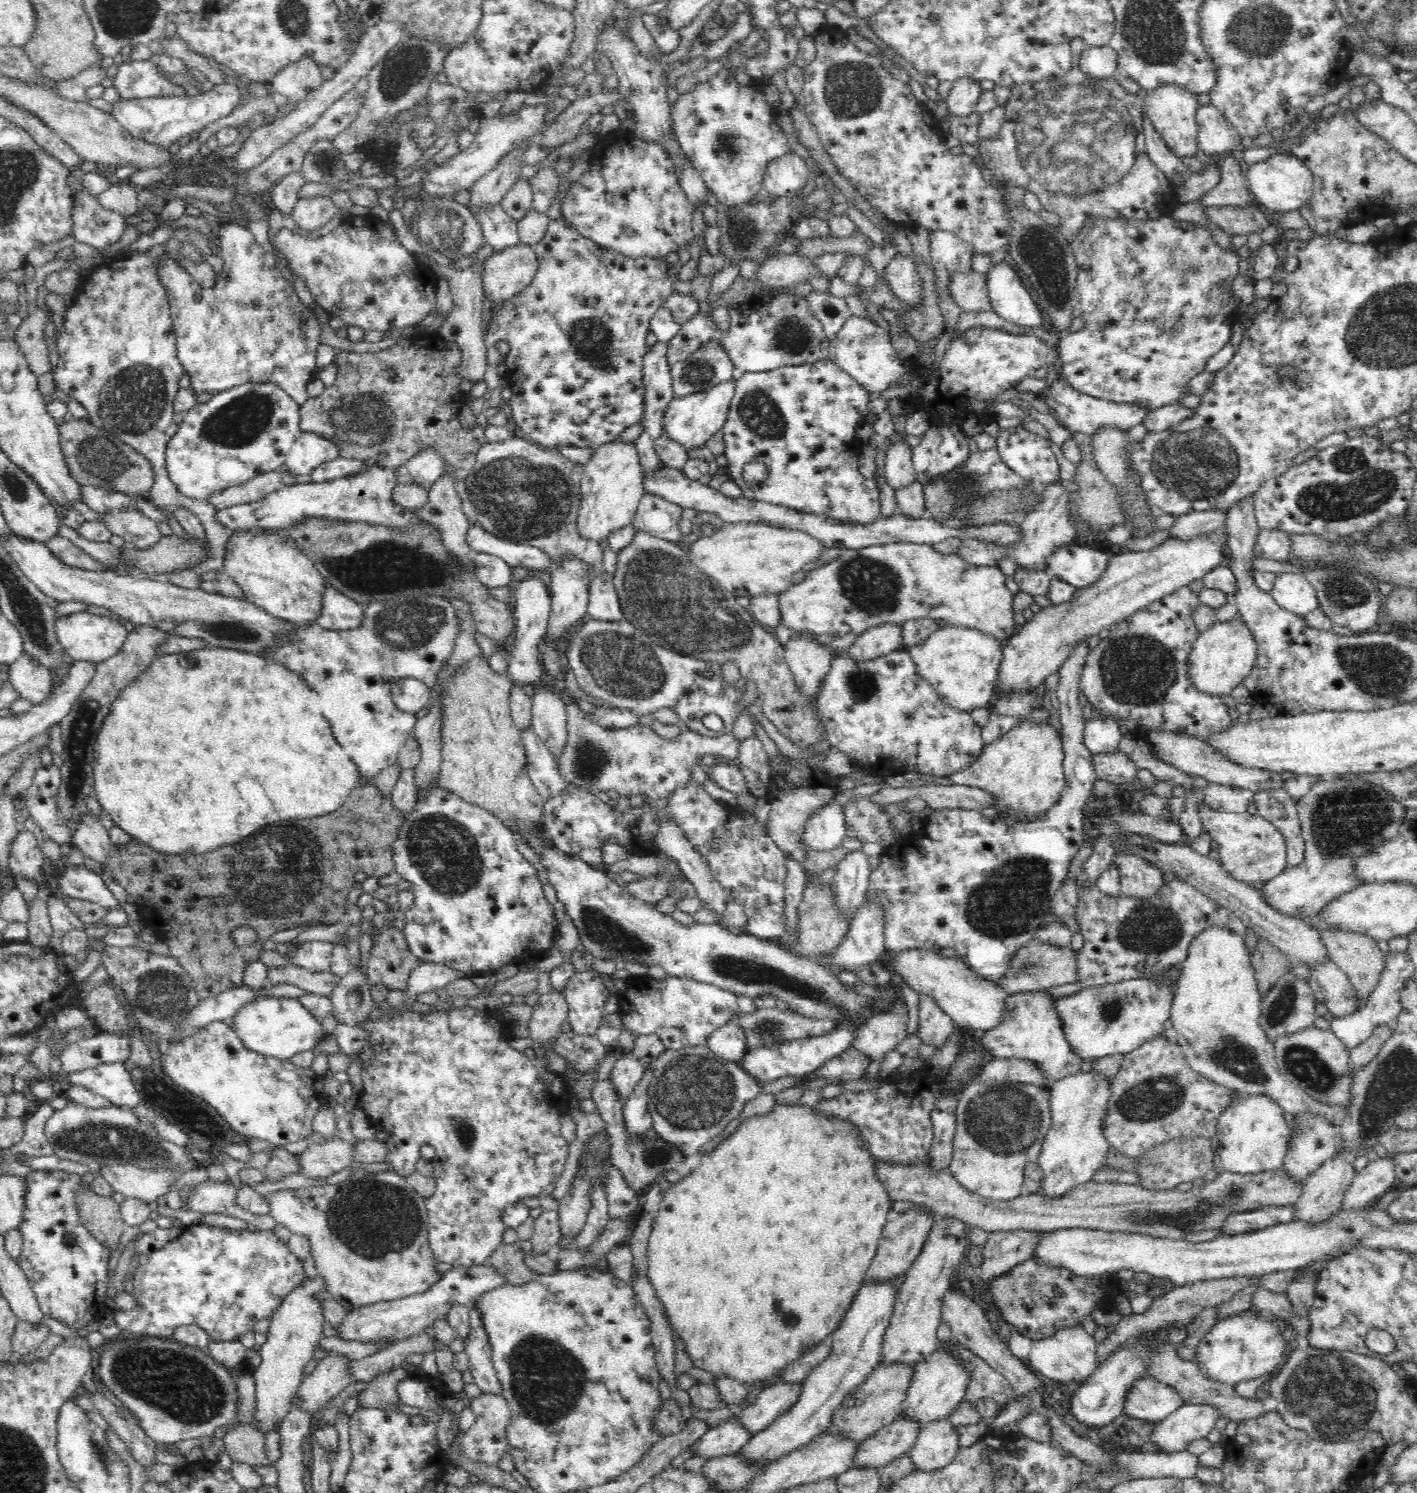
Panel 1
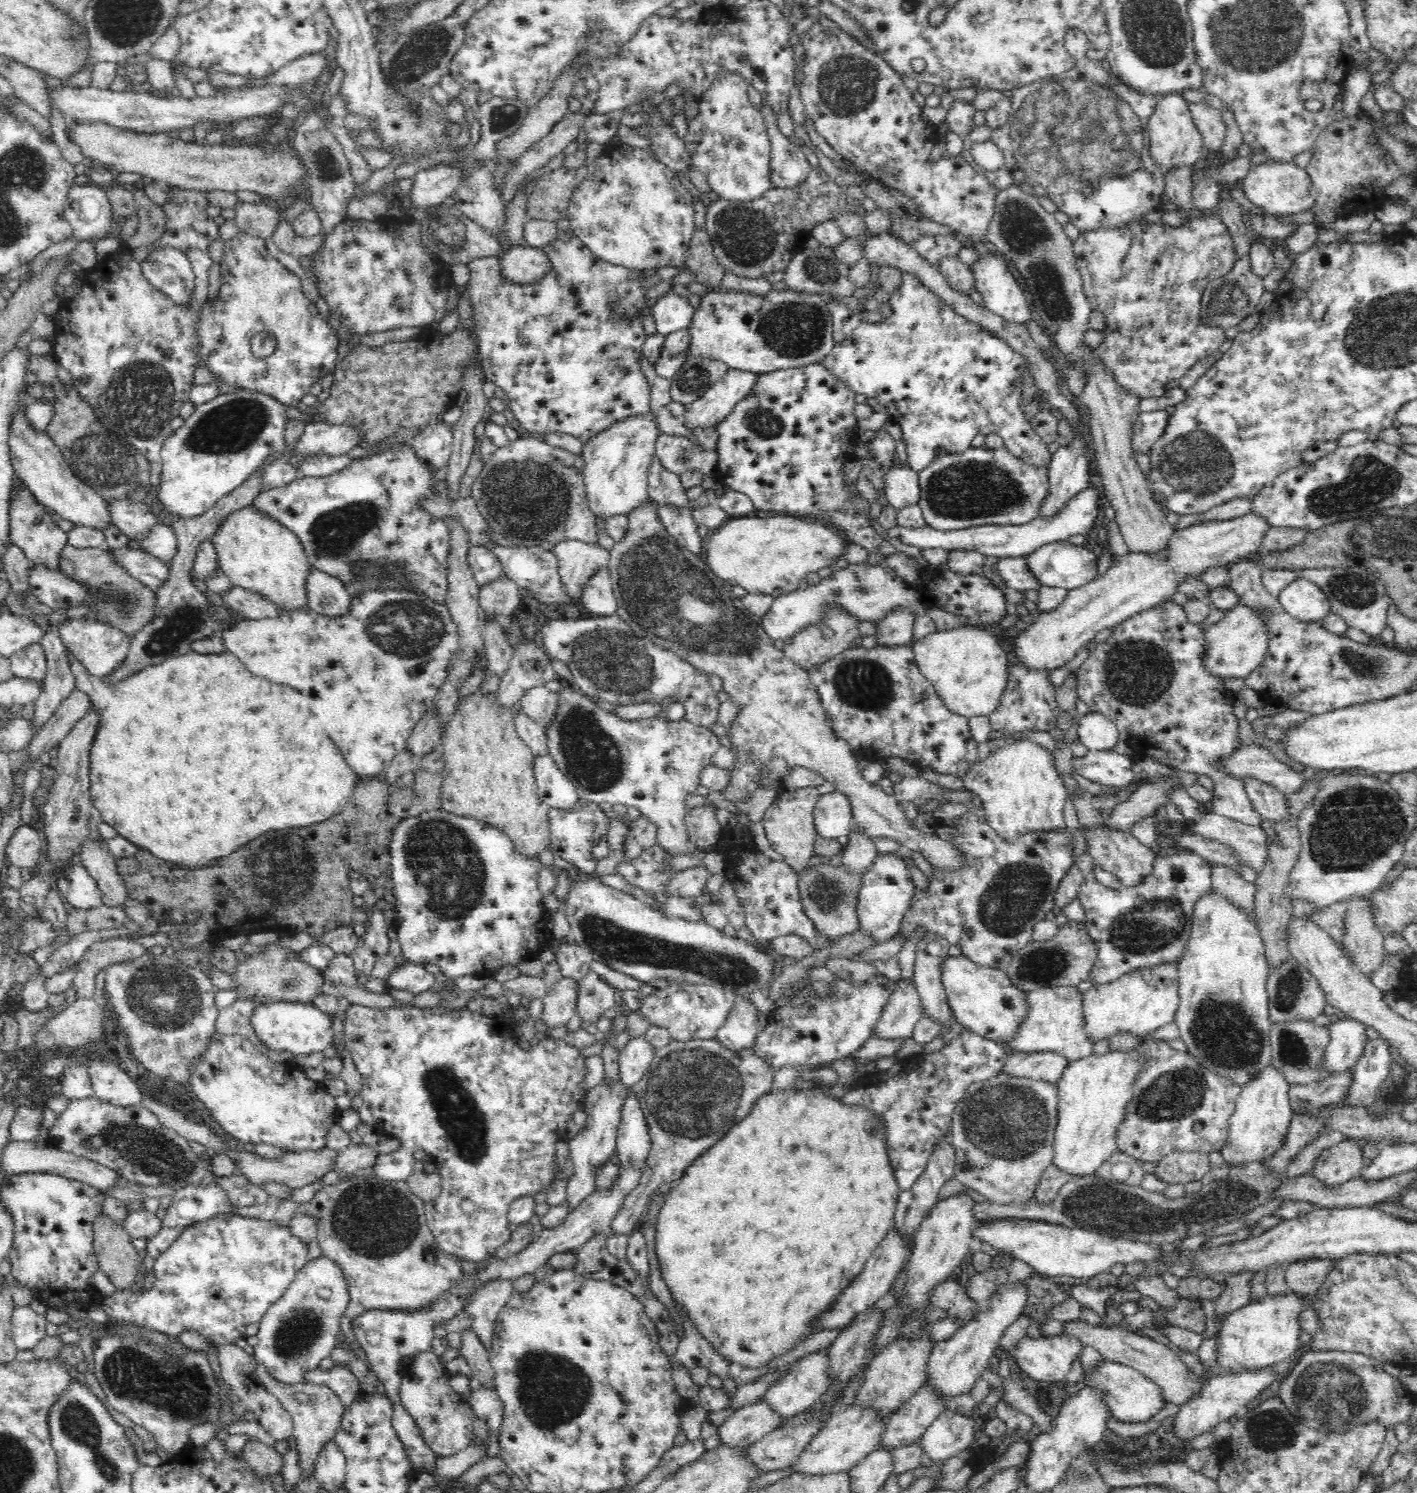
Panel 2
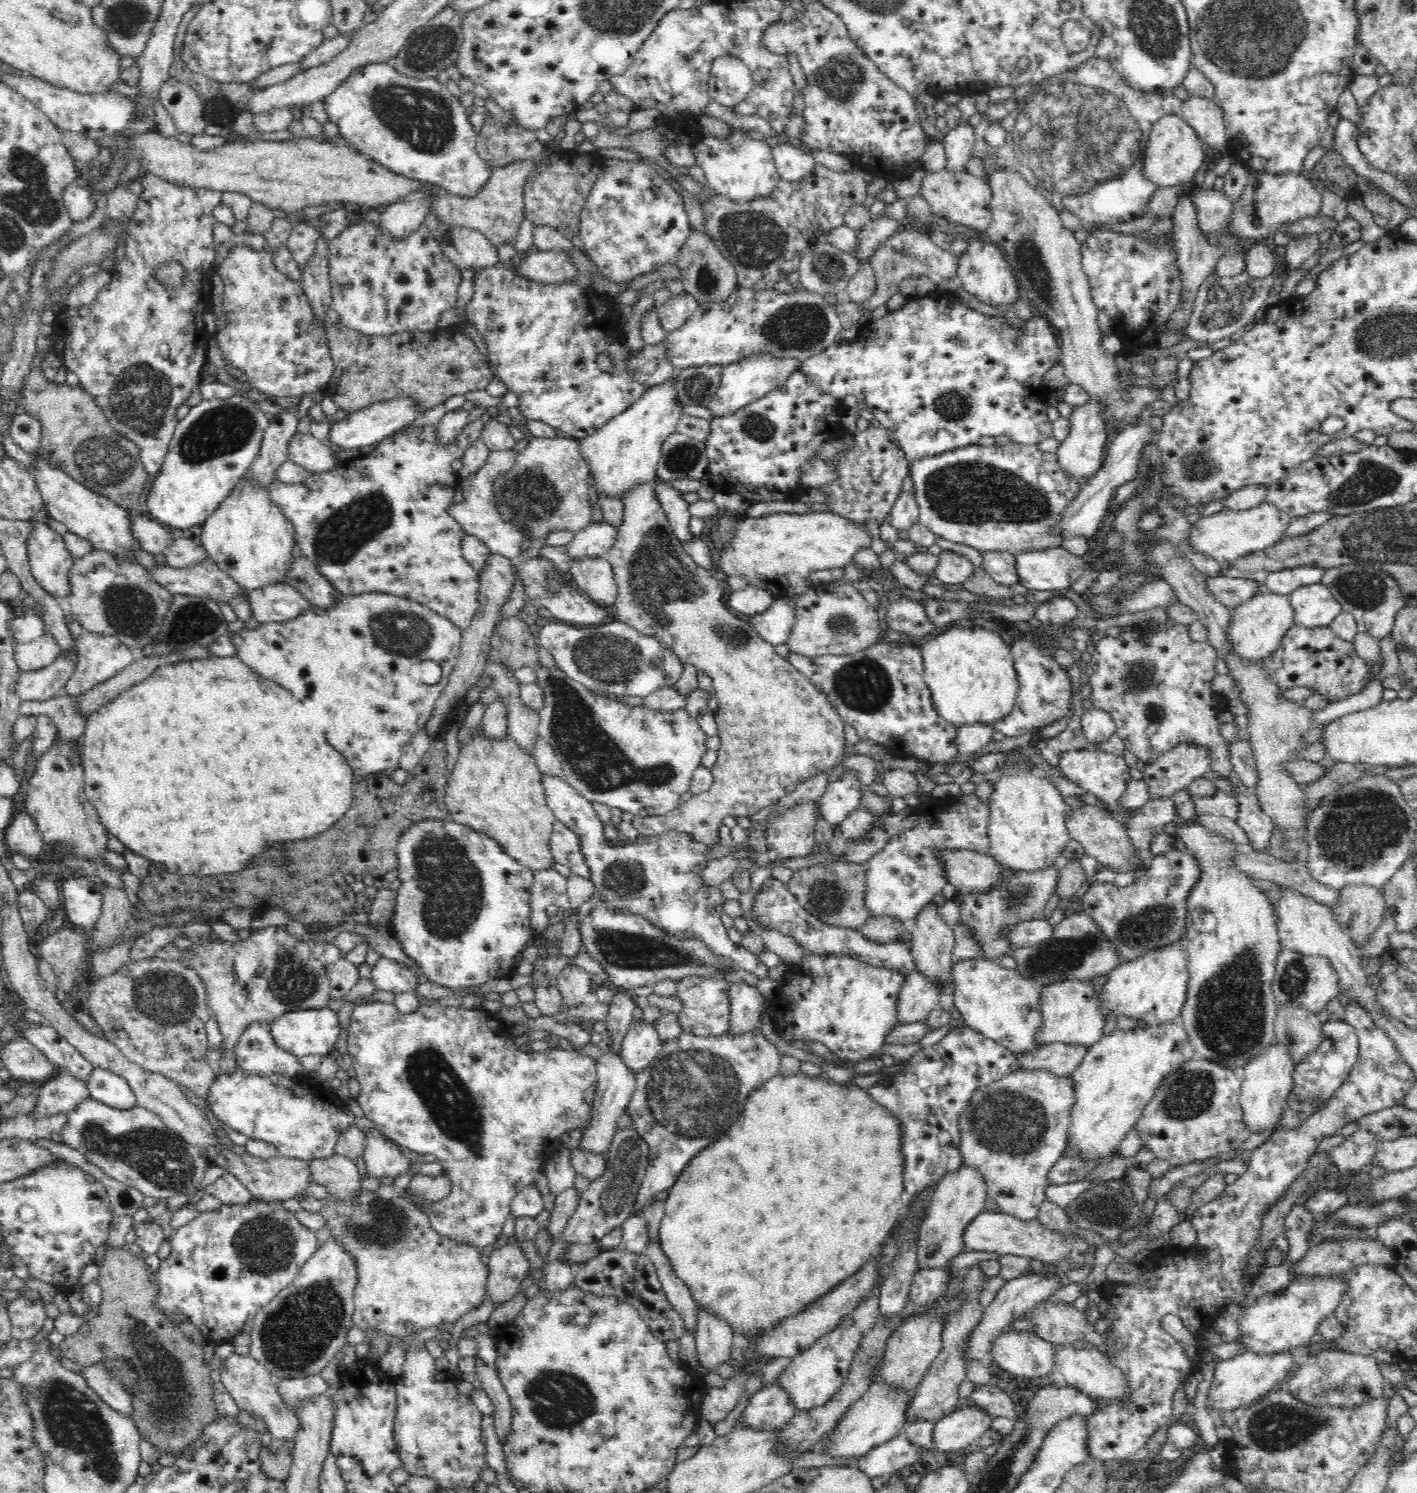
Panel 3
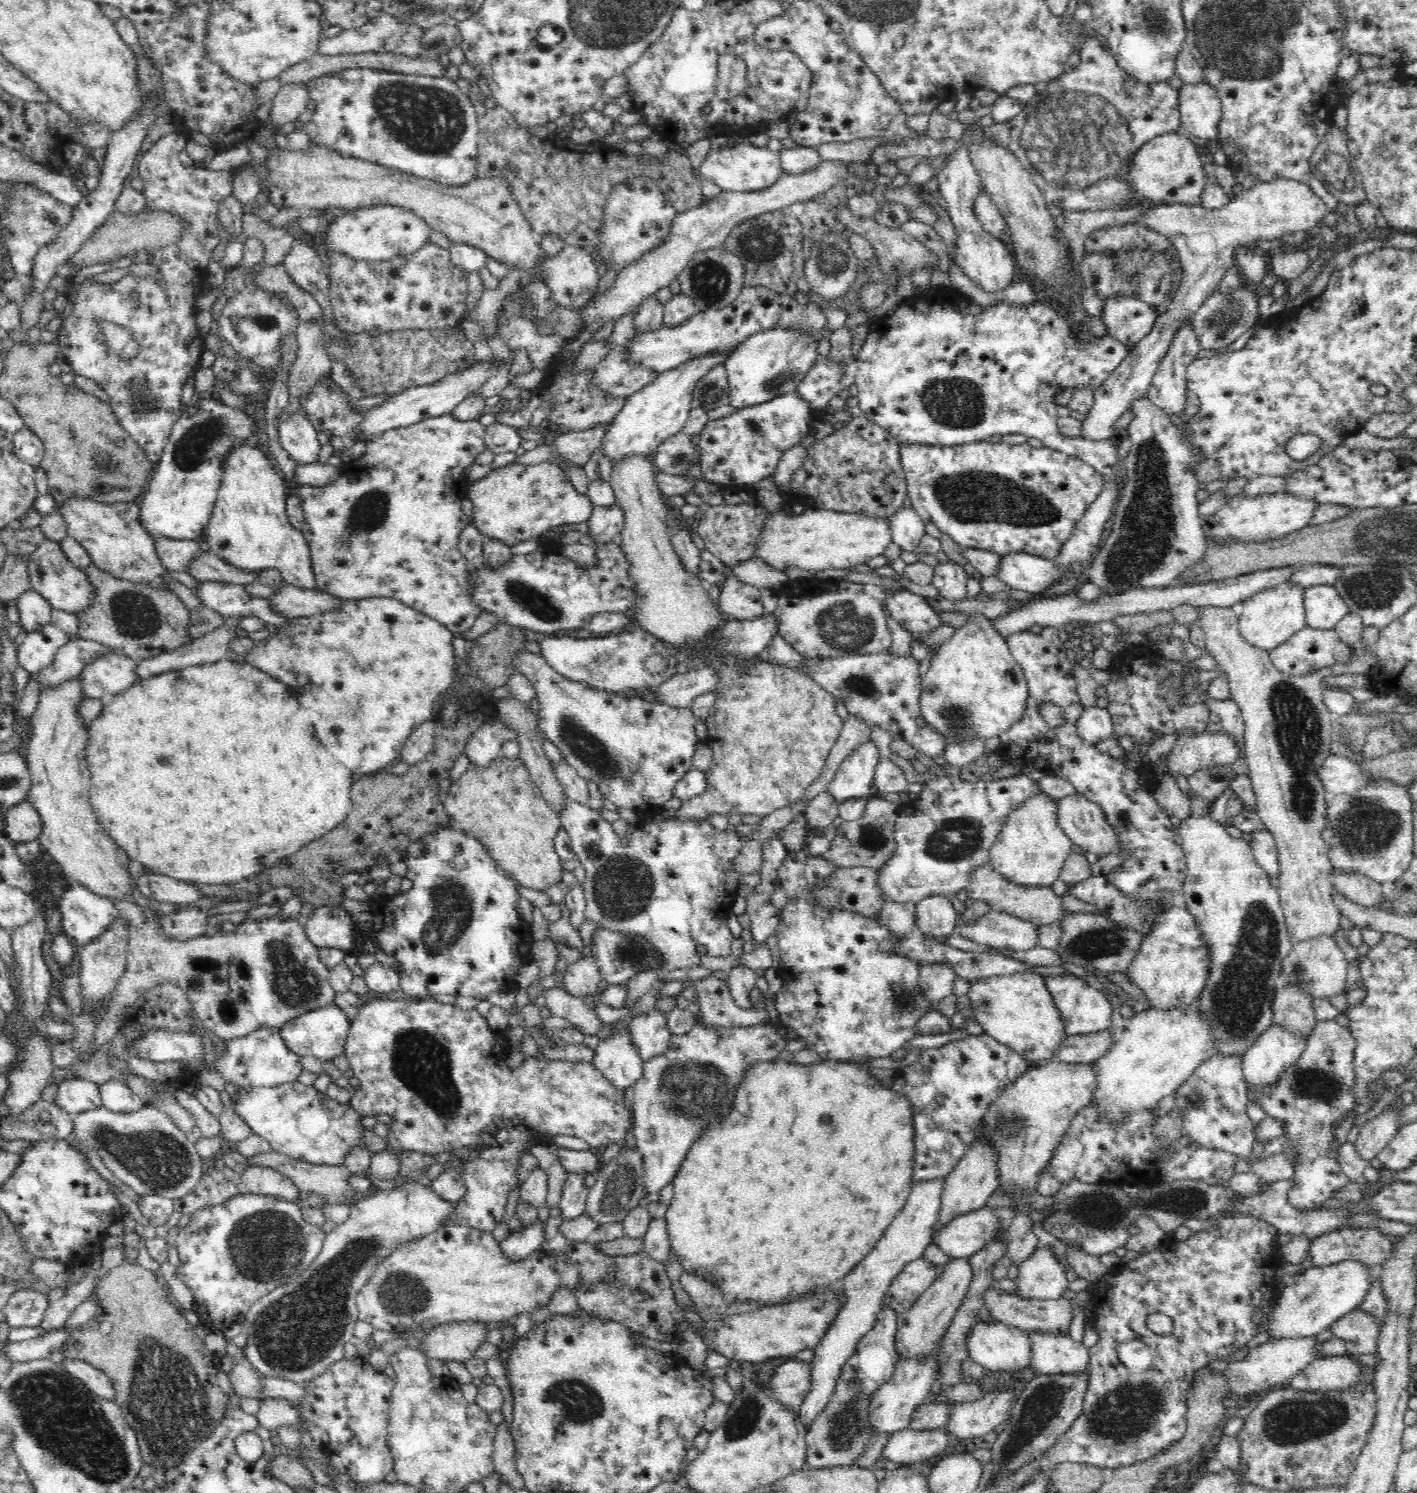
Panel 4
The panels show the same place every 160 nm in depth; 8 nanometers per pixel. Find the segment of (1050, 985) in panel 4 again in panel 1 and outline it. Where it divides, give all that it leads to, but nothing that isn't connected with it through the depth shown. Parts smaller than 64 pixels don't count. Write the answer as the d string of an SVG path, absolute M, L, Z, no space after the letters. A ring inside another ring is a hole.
M1045 991L1006 995L999 1023L977 1034L979 1044L990 1059L1019 1058L1033 1062L1041 1070L1046 1088L1056 1080L1081 1072L1081 1060L1071 1052L1070 1045L1063 1037L1061 1022L1054 1013L1053 1000Z

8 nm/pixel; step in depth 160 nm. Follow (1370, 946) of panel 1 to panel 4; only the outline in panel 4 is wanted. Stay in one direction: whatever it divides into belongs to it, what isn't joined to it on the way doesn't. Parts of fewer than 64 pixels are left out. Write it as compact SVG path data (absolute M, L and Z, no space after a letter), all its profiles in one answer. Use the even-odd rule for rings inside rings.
M1361 875L1333 876L1332 885L1348 900L1366 908L1378 909L1385 901L1382 885Z

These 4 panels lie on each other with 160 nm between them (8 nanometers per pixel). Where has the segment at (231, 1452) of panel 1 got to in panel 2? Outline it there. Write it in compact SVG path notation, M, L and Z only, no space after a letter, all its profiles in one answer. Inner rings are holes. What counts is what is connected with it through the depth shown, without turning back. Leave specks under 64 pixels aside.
M255 1437L248 1438L242 1448L241 1458L256 1474L265 1476L277 1474L283 1463L281 1454L274 1447L258 1441Z

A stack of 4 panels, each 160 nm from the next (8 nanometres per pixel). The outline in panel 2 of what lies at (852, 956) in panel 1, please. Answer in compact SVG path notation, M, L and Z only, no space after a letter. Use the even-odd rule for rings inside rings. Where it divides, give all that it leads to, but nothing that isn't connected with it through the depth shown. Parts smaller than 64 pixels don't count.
M892 852L879 853L873 866L867 874L861 878L861 887L856 905L859 932L867 934L873 938L873 944L888 942L898 932L903 912L909 907L911 896L915 893L915 886L912 883L912 876L908 872L909 866L913 863L909 860L908 864L904 857Z

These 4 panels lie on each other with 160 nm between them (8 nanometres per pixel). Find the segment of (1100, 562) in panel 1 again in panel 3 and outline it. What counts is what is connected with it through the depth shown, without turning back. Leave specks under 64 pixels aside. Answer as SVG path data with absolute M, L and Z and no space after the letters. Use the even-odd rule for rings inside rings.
M1062 545L1022 551L1016 556L1020 584L1032 590L1070 588L1084 576L1090 565L1082 556L1072 554Z

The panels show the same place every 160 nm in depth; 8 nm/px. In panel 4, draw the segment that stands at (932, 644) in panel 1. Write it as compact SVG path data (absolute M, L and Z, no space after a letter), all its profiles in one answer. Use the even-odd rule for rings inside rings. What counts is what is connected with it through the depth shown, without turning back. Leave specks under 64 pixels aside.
M970 614L966 623L961 626L959 629L956 629L956 632L950 636L950 640L941 644L935 649L935 652L930 658L930 661L927 662L927 669L924 669L922 675L922 696L920 696L920 706L922 709L922 715L926 717L926 721L932 726L936 727L941 734L944 734L947 737L947 742L952 744L954 740L958 739L972 739L972 738L984 738L985 740L992 737L999 737L1002 732L1006 732L1008 727L1014 726L1016 722L1020 722L1019 718L1022 716L1023 710L1027 705L1027 680L1025 677L1025 668L1019 664L1015 659L1015 656L1011 653L1009 649L1006 637L1000 633L1000 629L994 625L990 619L987 619L981 614Z

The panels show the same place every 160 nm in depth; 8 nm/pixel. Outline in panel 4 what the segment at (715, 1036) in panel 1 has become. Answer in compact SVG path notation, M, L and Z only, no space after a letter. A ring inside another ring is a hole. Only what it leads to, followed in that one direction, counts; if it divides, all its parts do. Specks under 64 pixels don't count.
M738 965L729 971L729 989L738 1007L747 1010L756 1006L756 974L750 967Z

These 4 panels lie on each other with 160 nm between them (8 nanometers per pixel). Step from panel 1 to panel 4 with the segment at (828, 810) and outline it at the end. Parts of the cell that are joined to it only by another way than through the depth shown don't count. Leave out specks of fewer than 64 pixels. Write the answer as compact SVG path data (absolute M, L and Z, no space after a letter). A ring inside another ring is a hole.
M873 740L852 753L829 784L827 792L834 803L840 806L856 799L872 798L875 771L880 759L879 749Z

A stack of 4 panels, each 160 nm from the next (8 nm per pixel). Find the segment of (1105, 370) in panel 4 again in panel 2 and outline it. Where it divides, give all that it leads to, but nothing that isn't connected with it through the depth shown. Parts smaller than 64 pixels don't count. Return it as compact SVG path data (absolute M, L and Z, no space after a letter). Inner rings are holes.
M911 272L902 273L902 284L900 284L900 288L891 295L889 303L893 311L891 317L885 318L884 321L878 322L877 325L874 326L868 325L868 322L864 320L861 321L854 330L850 331L850 334L846 335L846 338L842 339L842 342L835 343L832 352L820 363L828 367L832 373L838 375L839 378L853 388L857 394L872 397L884 406L889 418L888 420L896 422L901 428L901 440L906 443L905 450L907 452L909 467L919 473L921 470L928 468L928 465L932 464L932 462L936 461L940 454L954 455L966 452L966 450L971 447L970 442L972 442L976 434L983 433L987 435L990 432L994 432L1004 440L1003 447L1011 456L1028 466L1048 468L1052 462L1053 454L1050 452L1048 445L1040 439L1040 436L1032 428L1032 425L1030 425L1030 419L1026 418L1024 405L1020 405L1024 386L1024 372L1028 370L1026 359L994 333L982 329L978 324L959 316L952 307L947 306L940 297L932 290L929 290L916 274L911 274Z

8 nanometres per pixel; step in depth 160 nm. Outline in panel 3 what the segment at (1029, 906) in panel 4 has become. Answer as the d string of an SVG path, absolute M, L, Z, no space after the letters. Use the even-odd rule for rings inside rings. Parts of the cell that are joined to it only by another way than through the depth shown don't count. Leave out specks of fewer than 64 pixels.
M942 847L935 857L942 865L947 884L956 886L962 893L987 891L999 881L999 864L984 853Z

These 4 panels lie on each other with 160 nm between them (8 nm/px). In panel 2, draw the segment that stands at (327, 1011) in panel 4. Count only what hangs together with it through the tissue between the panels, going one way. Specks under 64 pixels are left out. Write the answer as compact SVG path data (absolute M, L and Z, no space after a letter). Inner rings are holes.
M269 1002L259 1005L250 1022L258 1040L268 1049L287 1056L322 1052L333 1044L332 1020L311 1003Z

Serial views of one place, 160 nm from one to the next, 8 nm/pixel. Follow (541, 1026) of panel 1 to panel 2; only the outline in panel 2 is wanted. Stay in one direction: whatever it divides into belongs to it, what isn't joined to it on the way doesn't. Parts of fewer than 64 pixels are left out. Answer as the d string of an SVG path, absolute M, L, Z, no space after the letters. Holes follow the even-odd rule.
M561 978L556 981L542 998L542 1022L548 1028L564 1026L576 1014L577 978Z

